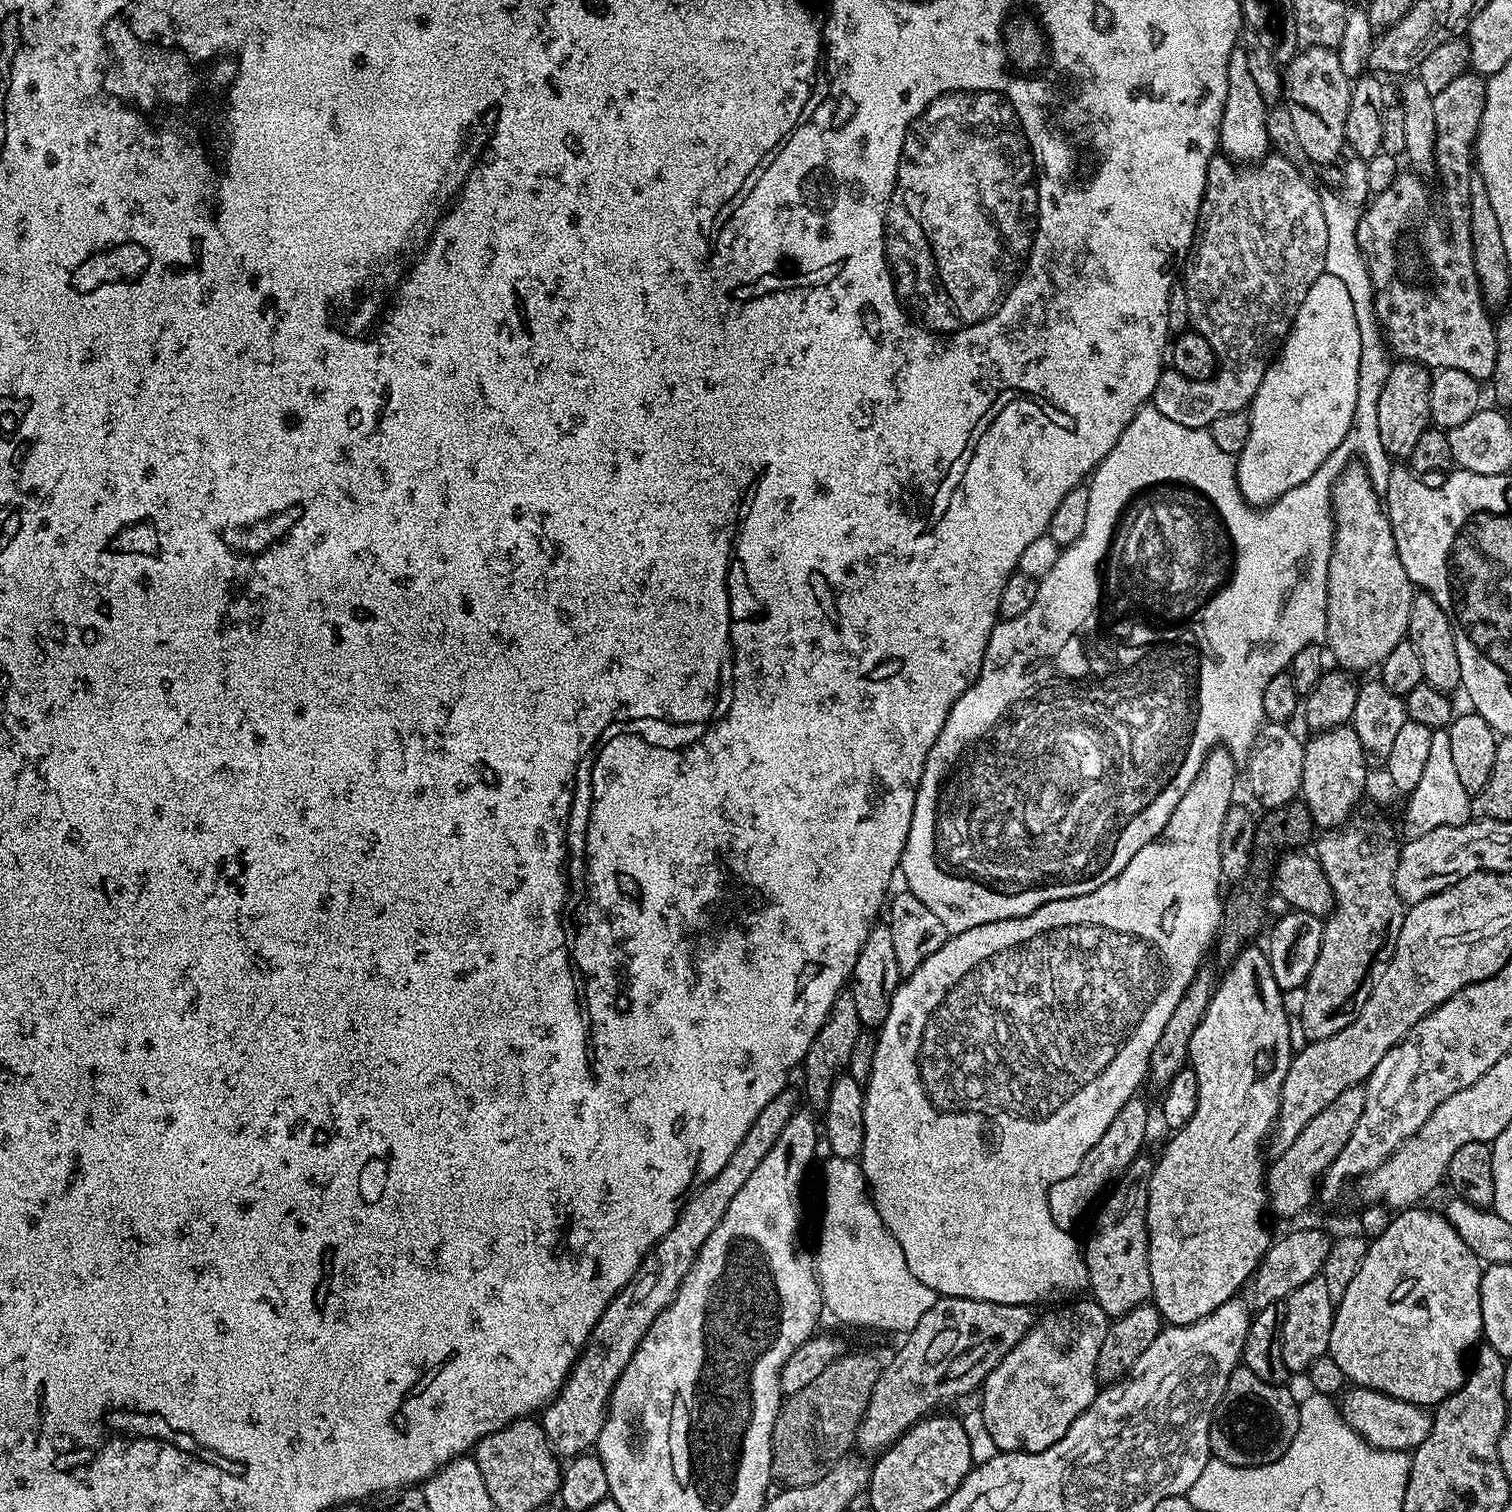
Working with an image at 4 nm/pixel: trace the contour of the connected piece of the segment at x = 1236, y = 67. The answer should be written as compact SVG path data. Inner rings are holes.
M1237 50L1230 54L1226 106L1222 110L1219 147L1229 160L1244 166L1263 160L1270 152L1266 101L1264 95L1258 90L1254 77L1250 75L1250 62L1247 51L1244 50Z

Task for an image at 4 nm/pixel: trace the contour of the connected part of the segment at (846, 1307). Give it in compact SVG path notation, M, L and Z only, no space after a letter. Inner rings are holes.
M833 1155L827 1159L820 1168L820 1180L824 1183L824 1221L814 1247L823 1307L827 1311L829 1308L844 1324L910 1333L921 1321L922 1314L934 1306L938 1294L910 1274L902 1246L898 1246L872 1203L859 1159L843 1160Z

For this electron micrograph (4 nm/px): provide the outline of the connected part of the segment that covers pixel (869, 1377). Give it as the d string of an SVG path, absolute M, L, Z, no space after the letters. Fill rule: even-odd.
M851 1352L830 1362L814 1382L781 1403L772 1435L772 1479L777 1485L797 1488L826 1478L855 1445L856 1431L870 1402L874 1382L880 1377L882 1360L868 1352Z

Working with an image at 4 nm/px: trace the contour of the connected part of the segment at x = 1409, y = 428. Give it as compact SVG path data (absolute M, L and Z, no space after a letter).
M1397 359L1393 363L1390 374L1386 378L1386 386L1382 388L1382 398L1378 398L1378 435L1382 438L1382 446L1393 458L1408 458L1424 431L1430 428L1430 386L1433 373L1419 364L1417 360Z

